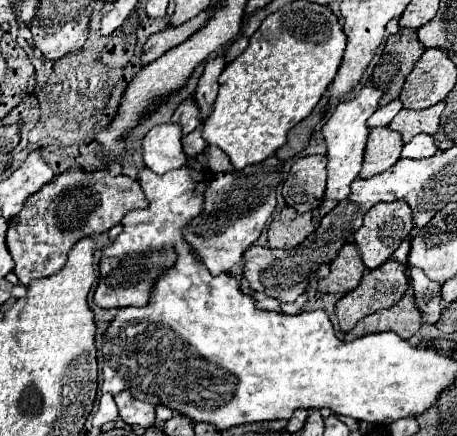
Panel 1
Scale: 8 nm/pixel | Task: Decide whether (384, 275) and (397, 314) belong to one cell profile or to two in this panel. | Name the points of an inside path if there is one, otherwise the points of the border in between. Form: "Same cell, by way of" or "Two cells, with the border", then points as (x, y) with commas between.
Two cells, with the border (346, 334), (356, 326), (360, 319), (376, 313), (380, 309), (389, 309), (392, 305), (398, 303), (408, 292)

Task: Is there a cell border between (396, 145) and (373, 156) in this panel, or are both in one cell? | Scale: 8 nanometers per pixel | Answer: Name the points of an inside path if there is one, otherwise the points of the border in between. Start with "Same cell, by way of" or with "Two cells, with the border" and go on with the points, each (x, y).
Same cell, by way of (385, 155)

